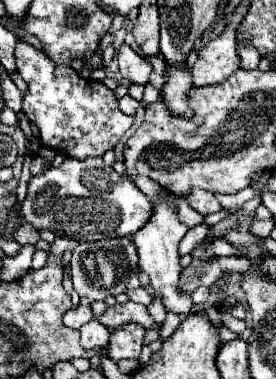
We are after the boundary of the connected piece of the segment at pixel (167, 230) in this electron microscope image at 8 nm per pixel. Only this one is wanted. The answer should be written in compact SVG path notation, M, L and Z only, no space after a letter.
M164 189L166 199L164 201L156 201L152 203L152 213L150 219L146 221L146 225L142 229L138 229L136 233L130 235L132 243L138 249L138 265L144 273L150 275L150 283L156 289L156 297L162 299L166 311L174 311L174 313L190 313L192 309L192 297L190 293L184 293L178 289L178 279L180 279L180 255L178 255L178 243L180 239L186 235L188 227L180 223L178 219L178 209L176 209L176 195L170 193L168 189Z

